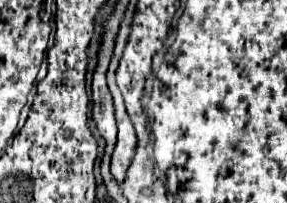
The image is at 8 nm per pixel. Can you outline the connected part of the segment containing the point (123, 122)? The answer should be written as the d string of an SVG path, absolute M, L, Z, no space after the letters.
M115 63L109 67L107 81L109 81L109 91L111 91L113 99L115 99L115 117L117 117L117 127L119 127L117 145L115 145L115 151L113 151L113 157L111 157L111 173L121 183L121 181L125 181L125 173L127 173L127 169L129 169L133 157L135 157L137 135L135 135L131 119L129 119L129 115L125 111L121 91L119 91L119 87L115 83Z

